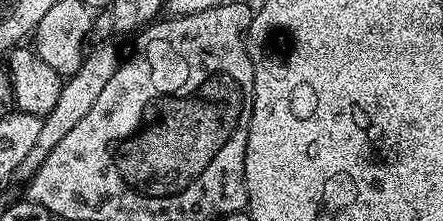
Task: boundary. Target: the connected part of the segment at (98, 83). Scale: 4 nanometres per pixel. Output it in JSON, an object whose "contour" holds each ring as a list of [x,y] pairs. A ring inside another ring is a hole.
{"contour":[[[111,42],[96,43],[94,45],[96,48],[92,52],[90,49],[84,55],[79,69],[64,79],[61,98],[57,98],[57,106],[53,106],[53,110],[49,110],[49,114],[43,117],[41,135],[37,137],[33,150],[29,150],[29,154],[19,166],[17,176],[18,179],[21,178],[20,181],[30,180],[31,175],[41,166],[41,162],[49,156],[49,150],[53,150],[53,146],[57,146],[57,142],[61,142],[61,138],[65,138],[65,134],[69,134],[69,130],[73,130],[73,126],[77,126],[77,122],[81,122],[81,118],[85,118],[85,114],[93,110],[93,102],[97,102],[101,90],[105,90],[109,78],[113,78],[121,63],[121,55],[119,56],[118,50],[113,45]]]}

